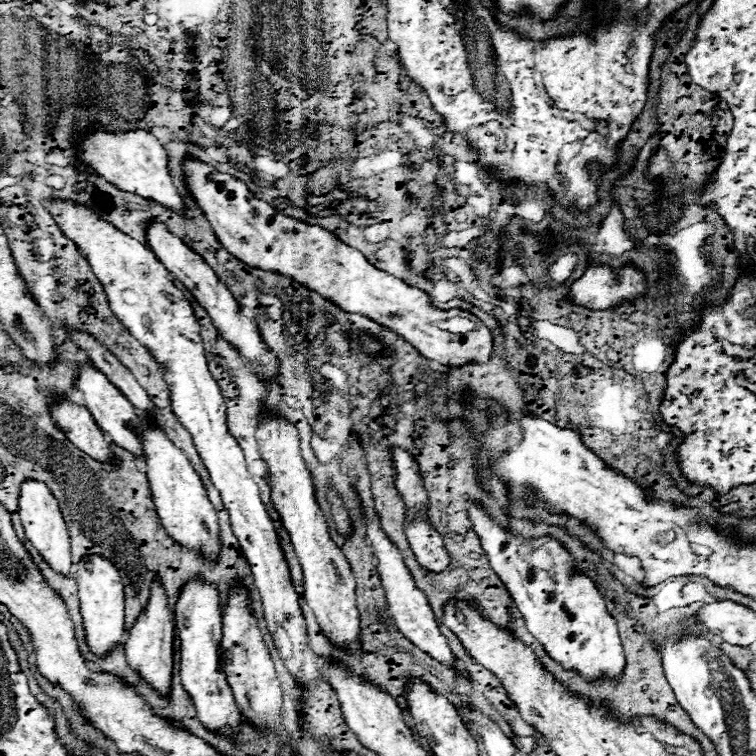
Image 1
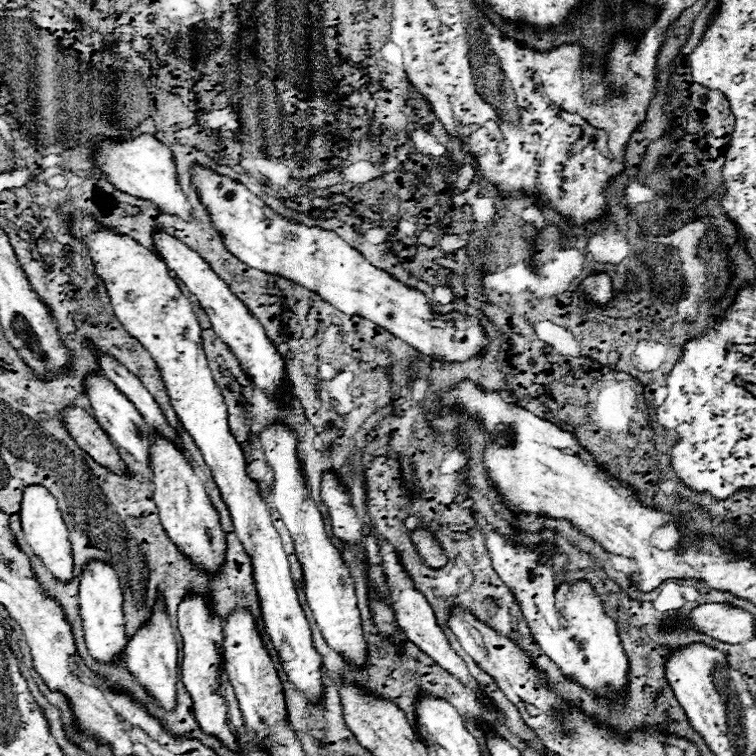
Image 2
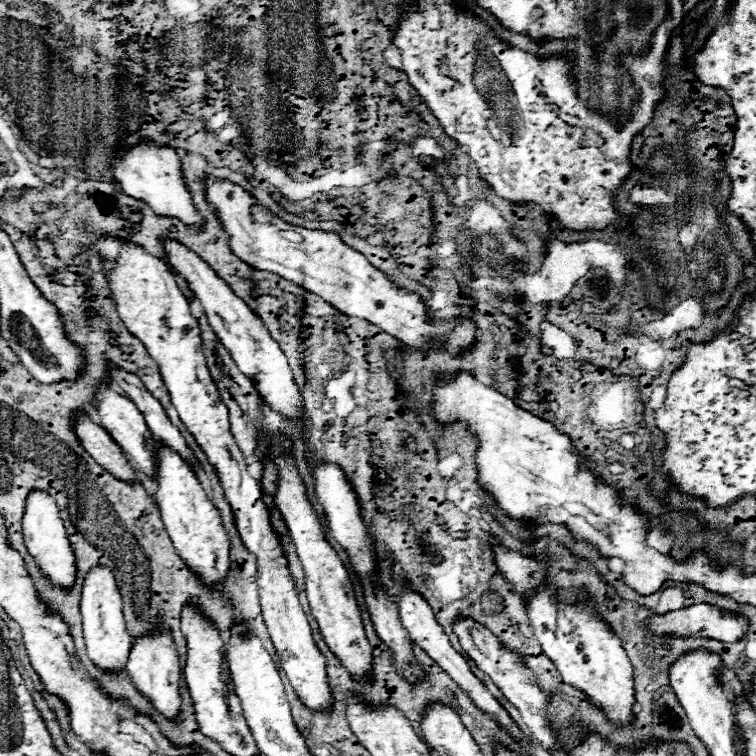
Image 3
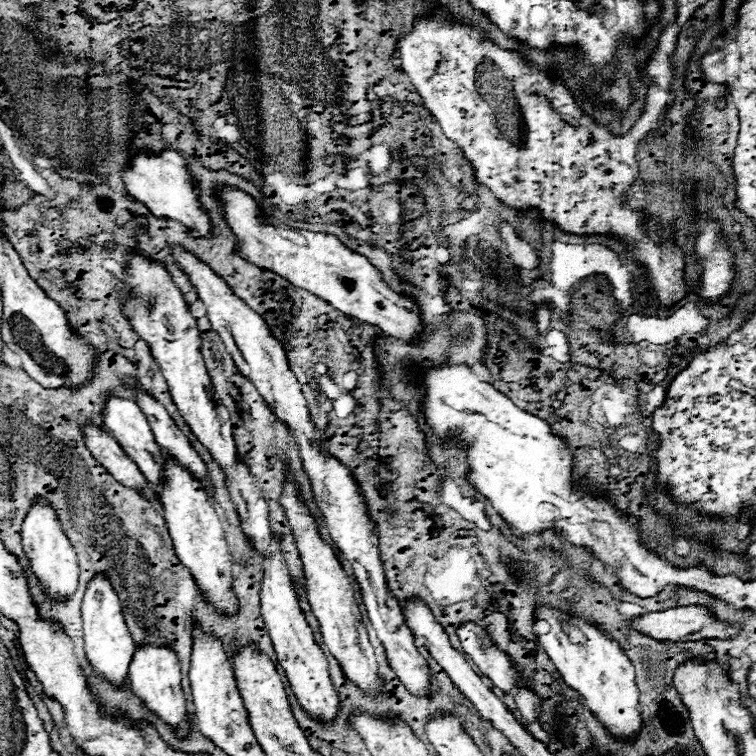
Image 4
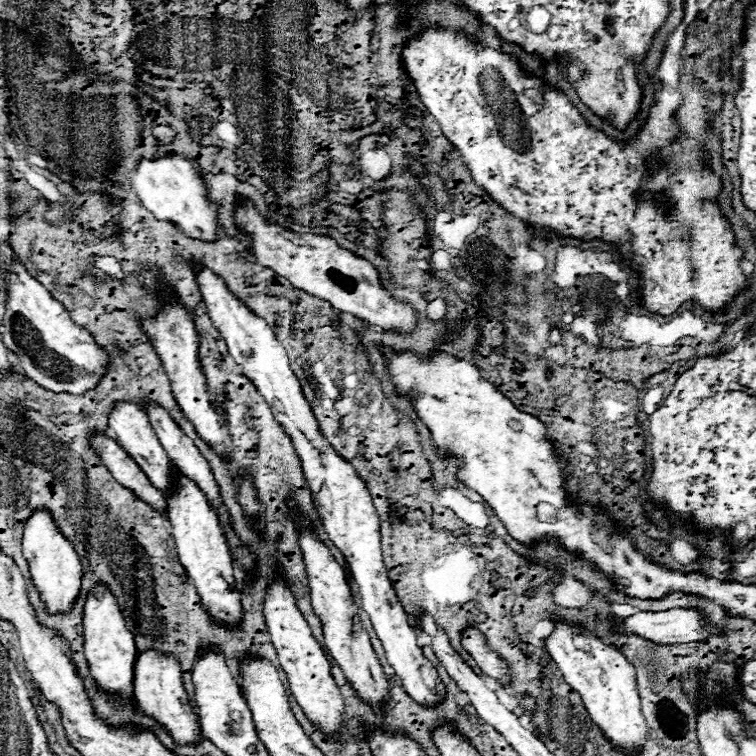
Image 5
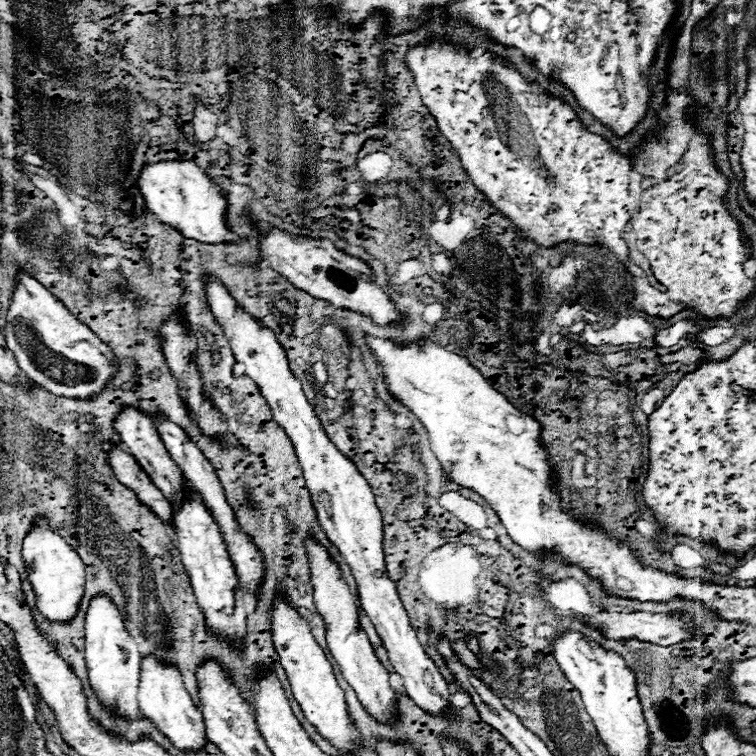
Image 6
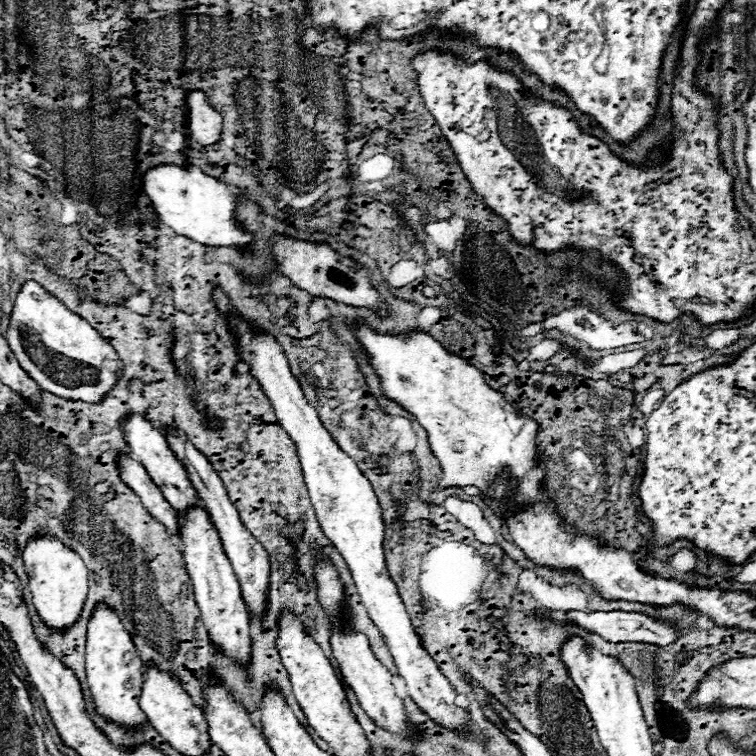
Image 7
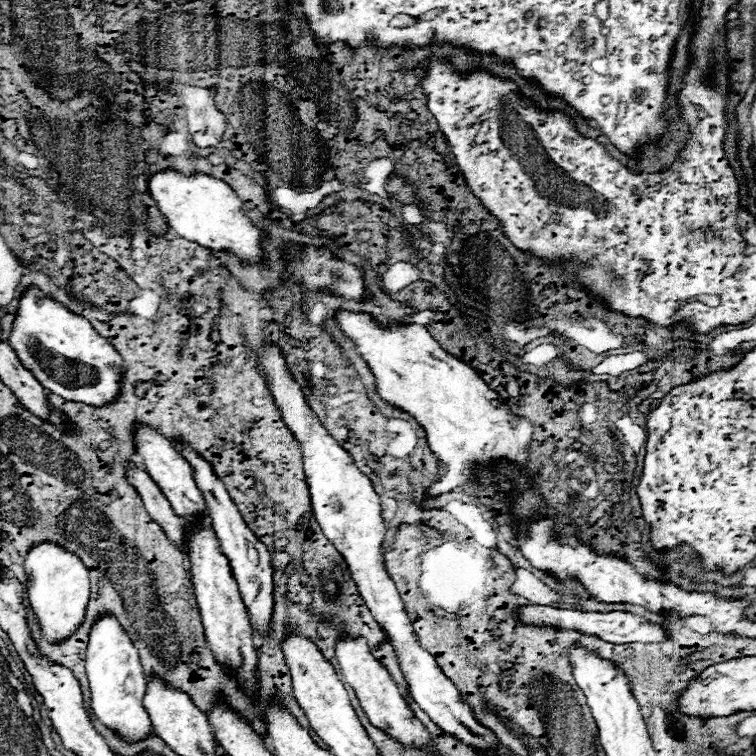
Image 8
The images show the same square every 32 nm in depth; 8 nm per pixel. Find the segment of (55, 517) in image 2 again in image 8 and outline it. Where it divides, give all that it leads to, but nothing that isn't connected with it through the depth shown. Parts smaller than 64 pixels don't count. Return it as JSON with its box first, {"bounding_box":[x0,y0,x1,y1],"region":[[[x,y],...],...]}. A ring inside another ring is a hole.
{"bounding_box":[26,542,90,640],"region":[[[40,542],[34,544],[26,554],[26,574],[28,574],[30,606],[46,638],[48,640],[68,638],[84,620],[90,596],[88,568],[82,564],[82,560],[76,554],[68,552],[66,548],[52,542]]]}

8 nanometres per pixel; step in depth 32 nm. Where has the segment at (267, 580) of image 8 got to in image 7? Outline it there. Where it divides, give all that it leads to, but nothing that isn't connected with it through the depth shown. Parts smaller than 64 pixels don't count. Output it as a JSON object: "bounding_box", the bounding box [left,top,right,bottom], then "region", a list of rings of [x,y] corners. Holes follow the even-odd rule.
{"bounding_box":[164,430,270,612],"region":[[[166,430],[164,432],[164,438],[170,446],[170,450],[174,452],[176,460],[180,460],[188,472],[188,478],[192,480],[192,486],[196,488],[198,496],[202,498],[204,502],[204,508],[208,510],[208,514],[212,516],[212,522],[216,524],[218,528],[218,534],[222,538],[222,544],[224,544],[224,550],[226,550],[226,556],[230,558],[230,564],[236,572],[236,578],[238,578],[238,584],[240,584],[240,590],[242,590],[242,596],[248,604],[248,608],[252,608],[252,612],[262,612],[264,610],[264,604],[266,604],[266,588],[268,588],[268,576],[270,576],[270,564],[268,564],[268,554],[266,550],[256,542],[256,538],[240,524],[240,518],[238,518],[238,512],[236,508],[232,506],[232,502],[228,500],[228,494],[222,486],[222,480],[218,478],[218,474],[214,472],[212,464],[196,450],[196,446],[186,438],[186,434],[182,430]]]}

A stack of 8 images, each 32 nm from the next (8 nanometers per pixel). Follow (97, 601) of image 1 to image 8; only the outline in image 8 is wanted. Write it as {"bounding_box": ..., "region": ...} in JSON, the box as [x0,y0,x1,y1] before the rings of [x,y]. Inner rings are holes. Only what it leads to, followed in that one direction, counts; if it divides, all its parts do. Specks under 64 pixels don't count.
{"bounding_box":[86,614,152,740],"region":[[[104,614],[90,628],[86,648],[86,674],[92,694],[90,704],[98,720],[102,720],[110,728],[116,728],[126,740],[140,740],[148,732],[152,732],[152,722],[142,706],[146,676],[138,658],[138,650],[114,616]]]}

